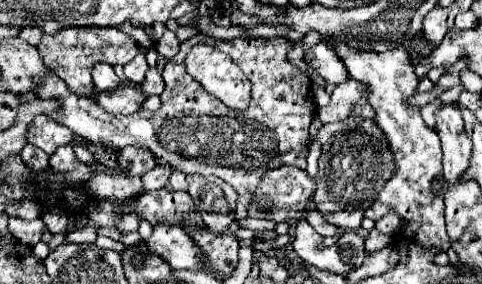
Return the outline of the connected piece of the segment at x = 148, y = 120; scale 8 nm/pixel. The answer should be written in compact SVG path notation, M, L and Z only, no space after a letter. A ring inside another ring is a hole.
M195 34L193 38L189 38L187 42L181 44L179 54L173 56L165 70L163 70L163 78L165 78L165 90L161 94L161 108L157 112L151 110L139 110L131 116L113 116L101 108L97 108L97 104L93 104L93 100L85 98L85 96L77 96L75 92L69 90L69 86L57 76L45 76L45 80L41 80L41 84L37 84L37 90L33 90L37 94L37 98L45 100L49 96L61 96L61 100L65 100L65 104L61 106L61 110L49 114L51 120L55 120L57 124L63 124L67 128L71 128L75 134L83 136L89 142L103 142L115 148L125 148L125 146L143 146L147 150L151 150L155 154L157 164L169 164L175 170L181 170L185 174L205 174L205 176L217 176L223 182L231 184L237 192L237 218L245 218L245 206L247 202L253 198L257 182L261 178L261 174L265 170L271 168L279 168L281 164L293 164L297 168L307 168L307 142L309 142L309 126L313 120L313 112L317 110L315 102L313 102L313 92L311 92L311 80L301 74L293 64L287 62L285 54L291 50L293 42L283 40L283 38L231 38L231 40L217 40L211 38L207 34ZM193 44L211 44L223 52L227 52L233 62L243 70L243 74L249 78L249 82L253 84L251 90L251 102L245 110L241 112L233 112L229 110L221 100L213 98L197 80L193 80L191 76L187 76L185 66L183 66L183 50L189 50Z

